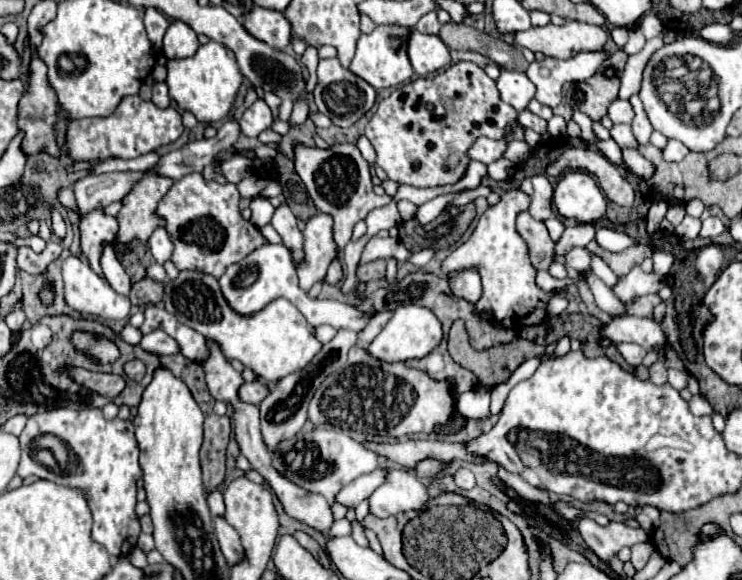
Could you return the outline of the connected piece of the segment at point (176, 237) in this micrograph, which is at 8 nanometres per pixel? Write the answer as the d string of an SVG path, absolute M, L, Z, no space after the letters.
M201 173L177 179L157 203L157 217L165 219L165 229L175 245L171 259L179 271L199 269L201 273L221 277L227 265L239 261L239 257L245 257L251 249L267 243L259 229L241 217L237 187L233 183L221 185L207 181Z

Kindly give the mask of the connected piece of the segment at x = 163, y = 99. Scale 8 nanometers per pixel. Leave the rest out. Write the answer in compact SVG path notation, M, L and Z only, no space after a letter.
M155 83L153 85L153 103L161 109L171 105L171 97L169 97L169 91L167 91L165 83Z

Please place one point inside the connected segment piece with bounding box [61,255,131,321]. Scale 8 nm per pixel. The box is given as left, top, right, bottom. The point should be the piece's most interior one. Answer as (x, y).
(85, 291)

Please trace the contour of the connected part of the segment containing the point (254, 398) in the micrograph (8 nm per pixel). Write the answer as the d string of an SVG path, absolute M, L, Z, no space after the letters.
M251 381L251 383L243 383L239 387L239 399L245 403L253 403L259 405L263 401L263 397L267 397L267 387L259 381Z

